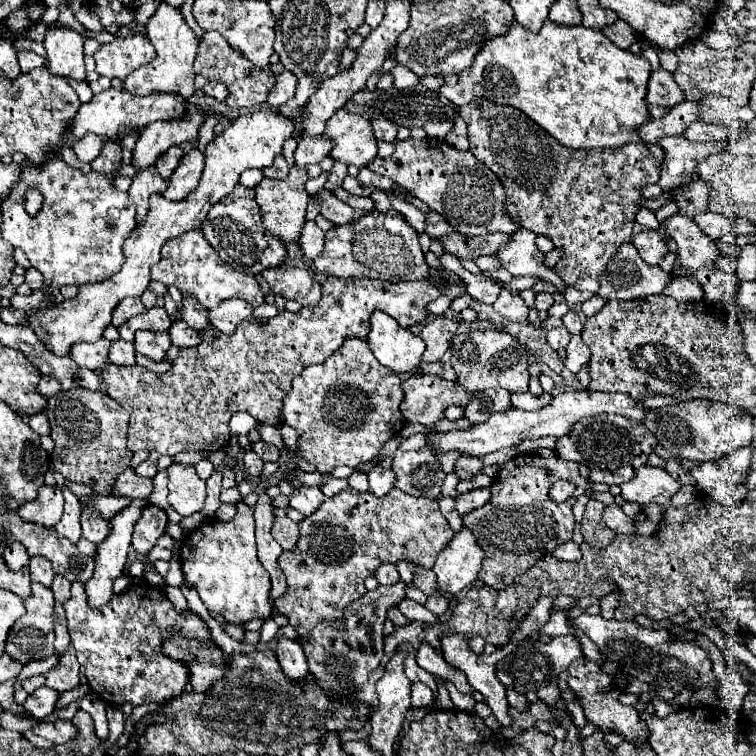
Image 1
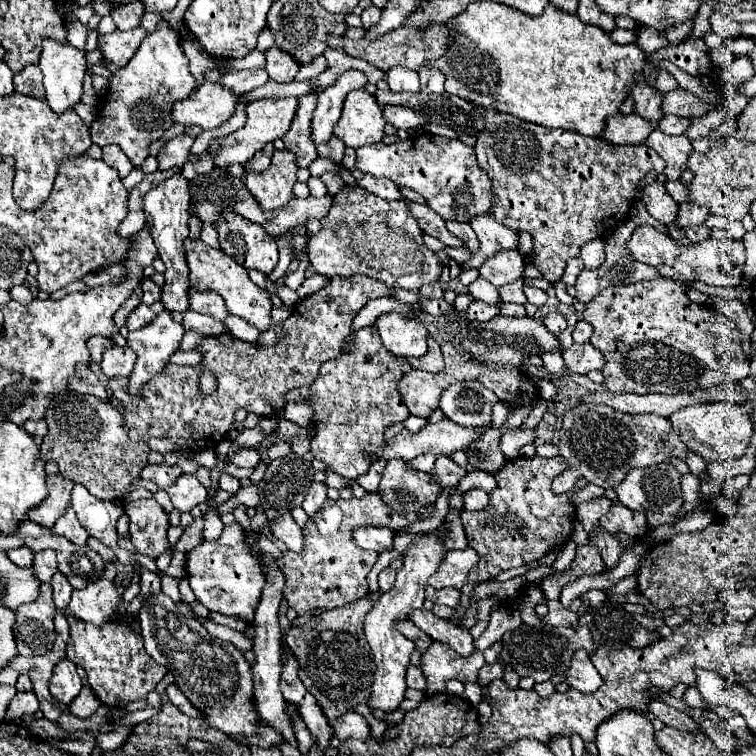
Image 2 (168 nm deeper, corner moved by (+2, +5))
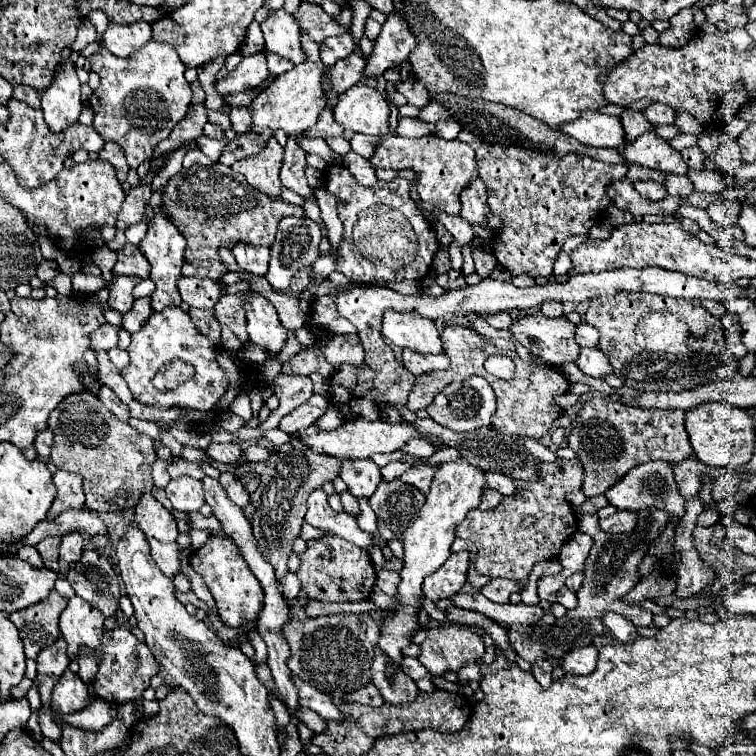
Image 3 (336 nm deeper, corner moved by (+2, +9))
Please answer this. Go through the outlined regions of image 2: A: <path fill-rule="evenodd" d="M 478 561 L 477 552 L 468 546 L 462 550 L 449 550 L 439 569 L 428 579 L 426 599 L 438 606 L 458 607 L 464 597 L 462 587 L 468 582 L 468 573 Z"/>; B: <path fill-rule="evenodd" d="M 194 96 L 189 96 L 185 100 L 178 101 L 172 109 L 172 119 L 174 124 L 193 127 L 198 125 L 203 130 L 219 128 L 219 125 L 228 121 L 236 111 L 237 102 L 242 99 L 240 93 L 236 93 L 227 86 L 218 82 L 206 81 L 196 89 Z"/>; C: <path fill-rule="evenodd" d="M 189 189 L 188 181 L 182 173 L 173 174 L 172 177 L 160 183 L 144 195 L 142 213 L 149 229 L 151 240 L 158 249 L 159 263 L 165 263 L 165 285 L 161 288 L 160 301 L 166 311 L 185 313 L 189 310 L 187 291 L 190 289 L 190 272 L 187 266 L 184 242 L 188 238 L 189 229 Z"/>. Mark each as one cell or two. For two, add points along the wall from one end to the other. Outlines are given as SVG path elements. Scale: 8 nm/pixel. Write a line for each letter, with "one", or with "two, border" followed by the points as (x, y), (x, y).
A: two, border (428, 586), (430, 585), (435, 588), (454, 587), (462, 591)
B: one
C: one

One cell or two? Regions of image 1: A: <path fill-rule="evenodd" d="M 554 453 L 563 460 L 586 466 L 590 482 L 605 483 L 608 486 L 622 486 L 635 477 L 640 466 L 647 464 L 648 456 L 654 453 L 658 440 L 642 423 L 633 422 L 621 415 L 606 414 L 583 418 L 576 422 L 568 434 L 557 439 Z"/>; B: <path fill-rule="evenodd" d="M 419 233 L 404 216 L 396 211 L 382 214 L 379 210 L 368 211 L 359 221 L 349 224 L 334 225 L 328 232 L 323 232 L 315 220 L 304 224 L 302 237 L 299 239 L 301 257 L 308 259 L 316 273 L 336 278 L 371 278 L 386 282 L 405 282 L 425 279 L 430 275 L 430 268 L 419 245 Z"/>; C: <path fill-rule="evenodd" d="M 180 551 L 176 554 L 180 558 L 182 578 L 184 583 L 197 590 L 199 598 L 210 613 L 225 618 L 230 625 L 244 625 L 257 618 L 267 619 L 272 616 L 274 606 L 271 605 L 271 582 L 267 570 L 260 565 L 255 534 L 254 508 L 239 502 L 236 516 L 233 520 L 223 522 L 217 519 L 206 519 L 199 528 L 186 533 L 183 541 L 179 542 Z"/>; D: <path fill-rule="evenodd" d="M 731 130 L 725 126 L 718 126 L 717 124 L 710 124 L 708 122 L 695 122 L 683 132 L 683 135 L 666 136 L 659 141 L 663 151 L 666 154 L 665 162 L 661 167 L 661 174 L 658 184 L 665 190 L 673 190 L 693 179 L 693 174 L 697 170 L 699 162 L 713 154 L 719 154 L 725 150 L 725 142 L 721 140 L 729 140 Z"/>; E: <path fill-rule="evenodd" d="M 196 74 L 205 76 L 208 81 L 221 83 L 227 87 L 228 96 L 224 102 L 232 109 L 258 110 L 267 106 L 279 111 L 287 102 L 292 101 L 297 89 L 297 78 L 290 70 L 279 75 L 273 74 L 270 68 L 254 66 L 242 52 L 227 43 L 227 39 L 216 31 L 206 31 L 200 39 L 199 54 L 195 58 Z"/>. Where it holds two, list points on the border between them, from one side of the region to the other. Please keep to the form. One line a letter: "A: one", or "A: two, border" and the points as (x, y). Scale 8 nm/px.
A: one
B: two, border (324, 232), (323, 249), (310, 263)
C: one
D: two, border (681, 135), (693, 141), (720, 141)
E: two, border (276, 75), (274, 84), (266, 95), (266, 105)

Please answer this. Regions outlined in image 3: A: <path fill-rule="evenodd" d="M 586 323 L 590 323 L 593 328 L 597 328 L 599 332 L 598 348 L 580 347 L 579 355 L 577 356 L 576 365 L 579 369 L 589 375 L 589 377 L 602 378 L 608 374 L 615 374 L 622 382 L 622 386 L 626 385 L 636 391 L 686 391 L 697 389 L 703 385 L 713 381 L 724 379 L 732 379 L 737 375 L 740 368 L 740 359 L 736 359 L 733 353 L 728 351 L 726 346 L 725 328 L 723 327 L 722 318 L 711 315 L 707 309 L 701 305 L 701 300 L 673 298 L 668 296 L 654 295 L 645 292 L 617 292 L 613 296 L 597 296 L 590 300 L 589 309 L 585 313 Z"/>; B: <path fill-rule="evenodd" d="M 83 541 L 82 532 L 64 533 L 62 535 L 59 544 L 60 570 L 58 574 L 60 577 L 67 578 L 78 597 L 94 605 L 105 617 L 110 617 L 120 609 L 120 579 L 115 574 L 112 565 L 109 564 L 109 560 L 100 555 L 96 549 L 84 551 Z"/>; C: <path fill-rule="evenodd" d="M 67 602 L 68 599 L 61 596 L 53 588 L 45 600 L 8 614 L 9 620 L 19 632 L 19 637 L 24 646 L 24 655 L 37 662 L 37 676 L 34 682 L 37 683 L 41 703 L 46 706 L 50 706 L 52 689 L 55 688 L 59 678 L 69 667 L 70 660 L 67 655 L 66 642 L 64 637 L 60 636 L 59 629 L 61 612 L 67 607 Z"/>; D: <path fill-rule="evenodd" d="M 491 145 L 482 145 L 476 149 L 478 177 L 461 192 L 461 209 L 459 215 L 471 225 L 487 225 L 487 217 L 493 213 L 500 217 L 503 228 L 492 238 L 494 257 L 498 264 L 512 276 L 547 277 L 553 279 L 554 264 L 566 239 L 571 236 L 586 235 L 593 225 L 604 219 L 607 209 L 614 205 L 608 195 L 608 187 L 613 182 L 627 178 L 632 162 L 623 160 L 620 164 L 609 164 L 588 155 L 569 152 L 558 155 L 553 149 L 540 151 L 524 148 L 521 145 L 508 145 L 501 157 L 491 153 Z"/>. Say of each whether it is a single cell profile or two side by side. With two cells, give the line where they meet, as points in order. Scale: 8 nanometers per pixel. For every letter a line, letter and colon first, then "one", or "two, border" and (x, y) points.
A: two, border (597, 348), (607, 357), (612, 373)
B: two, border (84, 551), (79, 559), (67, 569), (66, 576)
C: two, border (59, 635), (46, 647), (35, 659)
D: two, border (478, 175), (486, 186), (486, 201), (492, 212)

